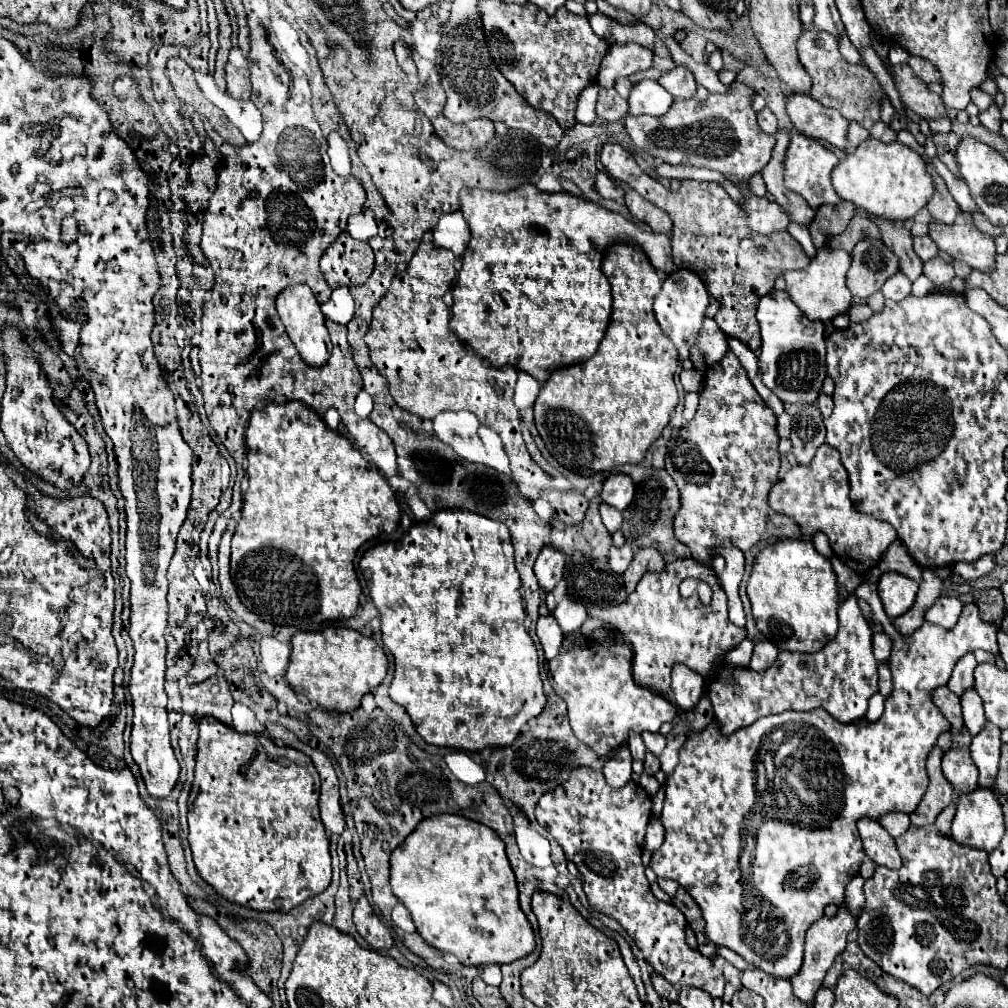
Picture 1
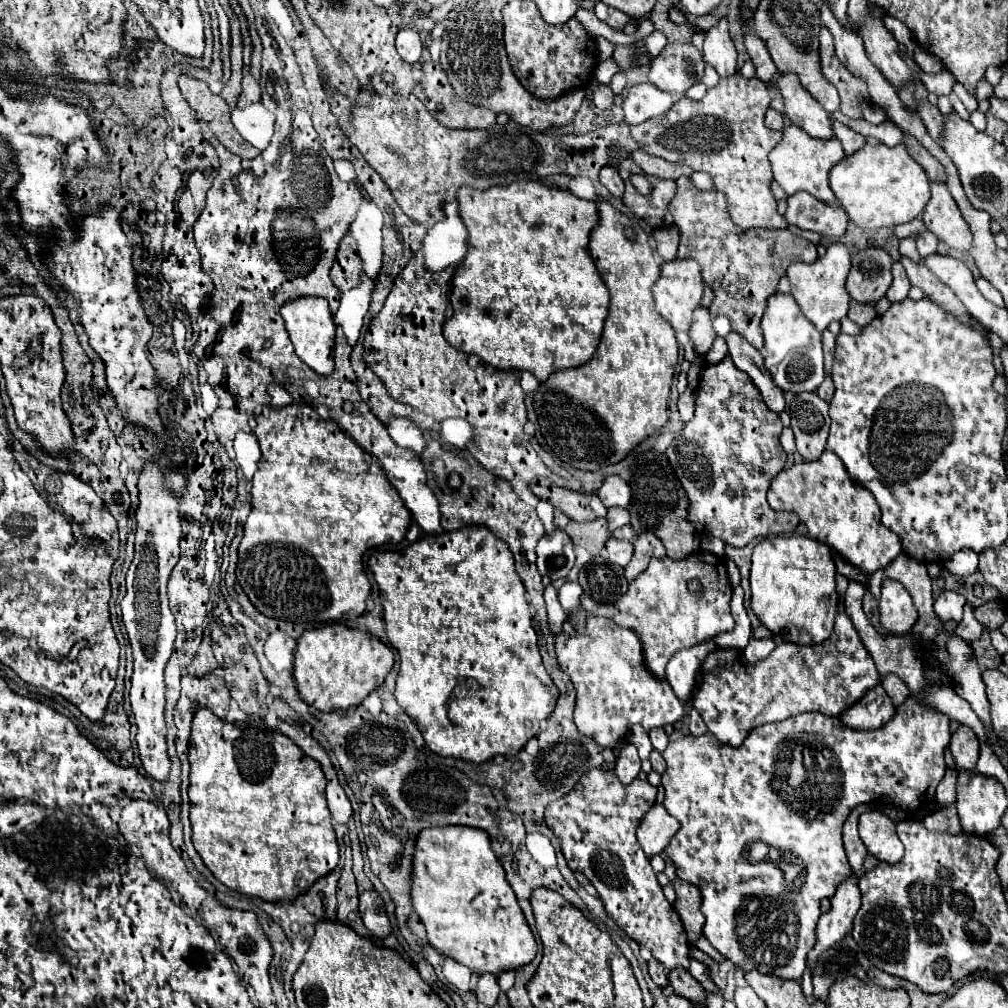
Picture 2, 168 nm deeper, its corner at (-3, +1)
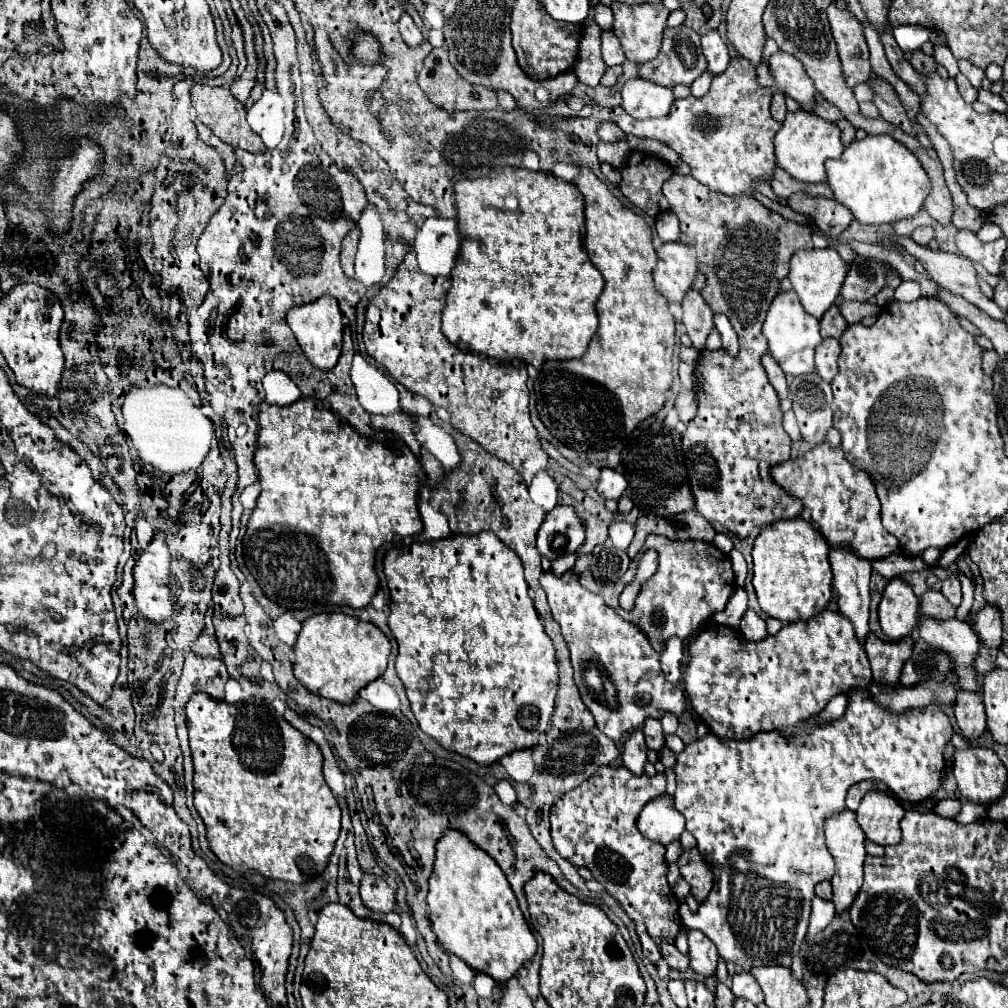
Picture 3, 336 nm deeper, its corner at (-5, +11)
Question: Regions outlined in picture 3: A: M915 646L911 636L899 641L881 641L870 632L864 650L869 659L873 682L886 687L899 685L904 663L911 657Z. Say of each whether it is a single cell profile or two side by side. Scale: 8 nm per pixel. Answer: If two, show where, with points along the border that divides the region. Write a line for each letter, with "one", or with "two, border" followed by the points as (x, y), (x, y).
A: one

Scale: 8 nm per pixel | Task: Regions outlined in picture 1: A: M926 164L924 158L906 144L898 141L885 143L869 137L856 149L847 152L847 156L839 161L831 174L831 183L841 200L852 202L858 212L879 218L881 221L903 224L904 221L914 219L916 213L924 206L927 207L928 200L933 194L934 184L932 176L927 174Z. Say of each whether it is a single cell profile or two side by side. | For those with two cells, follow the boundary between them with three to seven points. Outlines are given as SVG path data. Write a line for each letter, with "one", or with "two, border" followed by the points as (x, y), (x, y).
A: one

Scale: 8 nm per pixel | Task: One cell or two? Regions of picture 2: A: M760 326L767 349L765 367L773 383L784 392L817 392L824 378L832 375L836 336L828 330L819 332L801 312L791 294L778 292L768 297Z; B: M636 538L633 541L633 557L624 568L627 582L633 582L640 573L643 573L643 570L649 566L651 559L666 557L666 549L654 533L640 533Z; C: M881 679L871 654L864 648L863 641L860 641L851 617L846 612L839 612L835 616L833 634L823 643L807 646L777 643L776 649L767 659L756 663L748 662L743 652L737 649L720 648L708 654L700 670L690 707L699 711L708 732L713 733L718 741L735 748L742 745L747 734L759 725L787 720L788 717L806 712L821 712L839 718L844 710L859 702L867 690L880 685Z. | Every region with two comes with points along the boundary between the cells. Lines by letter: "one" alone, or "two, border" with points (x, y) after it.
A: two, border (822, 332), (823, 371), (826, 375)
B: one
C: one

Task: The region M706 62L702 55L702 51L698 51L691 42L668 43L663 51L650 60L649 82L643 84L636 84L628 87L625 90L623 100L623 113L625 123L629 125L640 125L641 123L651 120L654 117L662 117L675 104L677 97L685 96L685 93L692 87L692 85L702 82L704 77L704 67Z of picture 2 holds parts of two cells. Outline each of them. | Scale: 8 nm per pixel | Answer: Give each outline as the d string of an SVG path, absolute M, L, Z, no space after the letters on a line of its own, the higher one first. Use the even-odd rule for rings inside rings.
M691 42L668 43L655 59L650 60L649 82L670 95L685 96L692 85L702 82L705 65L702 51L698 51Z
M650 82L632 85L625 90L622 104L625 123L640 125L654 117L662 117L676 100L676 96L655 88Z

